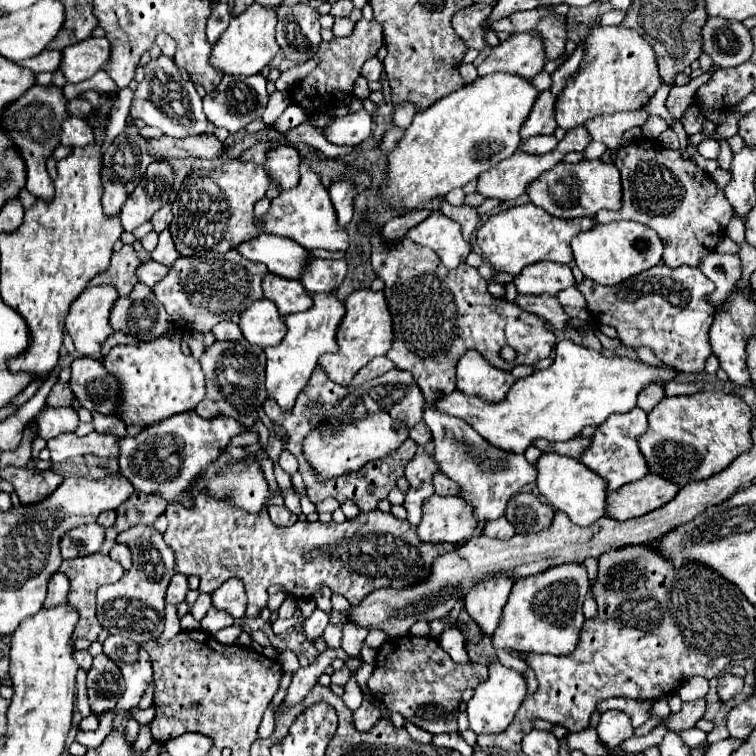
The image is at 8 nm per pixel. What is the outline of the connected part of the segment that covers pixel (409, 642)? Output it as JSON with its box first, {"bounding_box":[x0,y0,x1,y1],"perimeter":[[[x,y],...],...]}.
{"bounding_box":[368,637,488,735],"perimeter":[[[394,637],[388,639],[376,657],[374,675],[368,681],[374,699],[384,703],[390,711],[404,715],[416,727],[438,735],[458,731],[456,717],[460,695],[464,689],[474,689],[478,683],[486,681],[488,669],[482,663],[456,663],[432,637]]]}

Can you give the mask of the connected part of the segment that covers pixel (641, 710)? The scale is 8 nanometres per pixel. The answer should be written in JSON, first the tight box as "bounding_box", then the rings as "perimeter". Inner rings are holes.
{"bounding_box":[598,697,650,727],"perimeter":[[[614,697],[614,701],[604,701],[602,705],[598,705],[598,711],[608,711],[608,709],[622,709],[632,717],[632,725],[640,727],[642,723],[646,723],[650,719],[650,701],[630,701],[630,699],[618,699]]]}

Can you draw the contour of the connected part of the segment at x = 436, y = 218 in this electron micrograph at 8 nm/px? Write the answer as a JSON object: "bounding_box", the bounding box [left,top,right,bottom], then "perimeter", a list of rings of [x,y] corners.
{"bounding_box":[406,211,472,269],"perimeter":[[[432,211],[430,217],[410,229],[406,237],[422,247],[430,247],[450,269],[458,267],[472,251],[470,243],[466,243],[460,235],[460,225],[440,211]]]}

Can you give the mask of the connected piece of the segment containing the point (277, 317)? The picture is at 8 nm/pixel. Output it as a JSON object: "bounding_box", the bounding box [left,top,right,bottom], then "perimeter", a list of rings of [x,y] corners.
{"bounding_box":[240,299,286,349],"perimeter":[[[270,299],[254,301],[246,311],[242,311],[240,329],[252,345],[260,345],[262,349],[276,345],[286,335],[282,315]]]}

